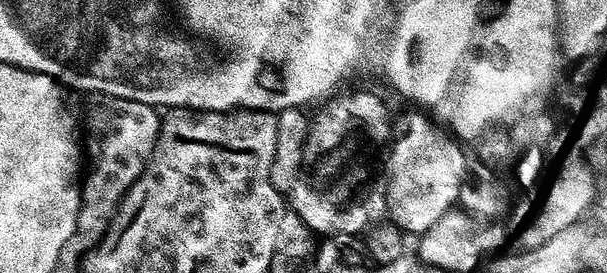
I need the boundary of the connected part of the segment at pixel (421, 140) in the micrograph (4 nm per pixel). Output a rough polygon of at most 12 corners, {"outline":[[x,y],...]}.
{"outline":[[427,112],[406,114],[386,161],[393,225],[438,227],[470,160]]}

